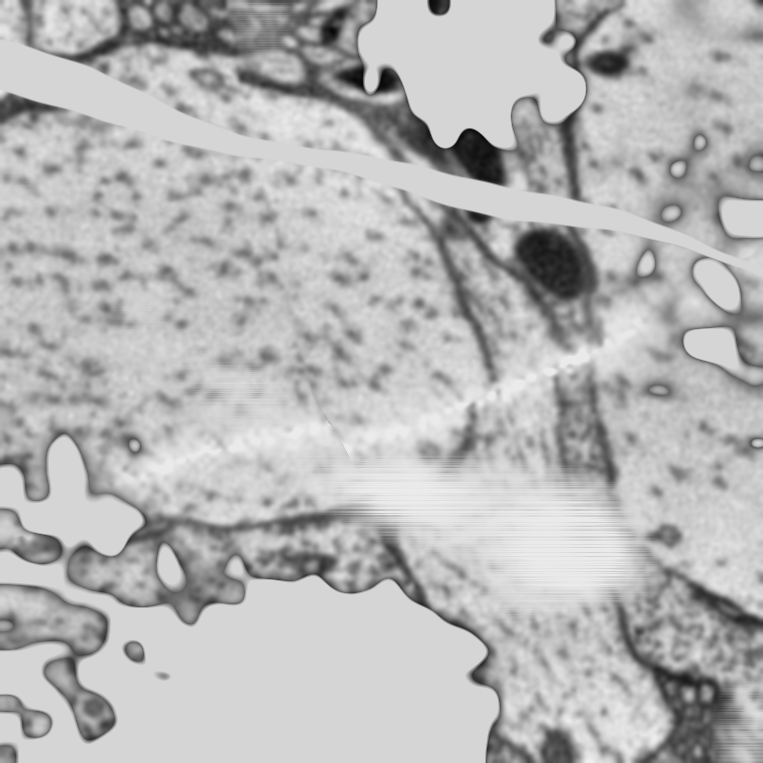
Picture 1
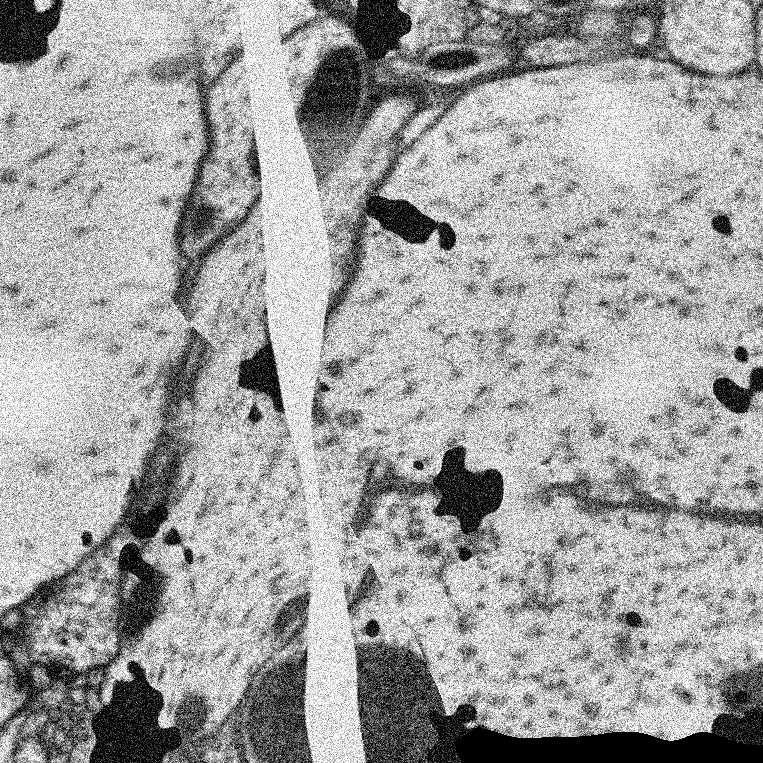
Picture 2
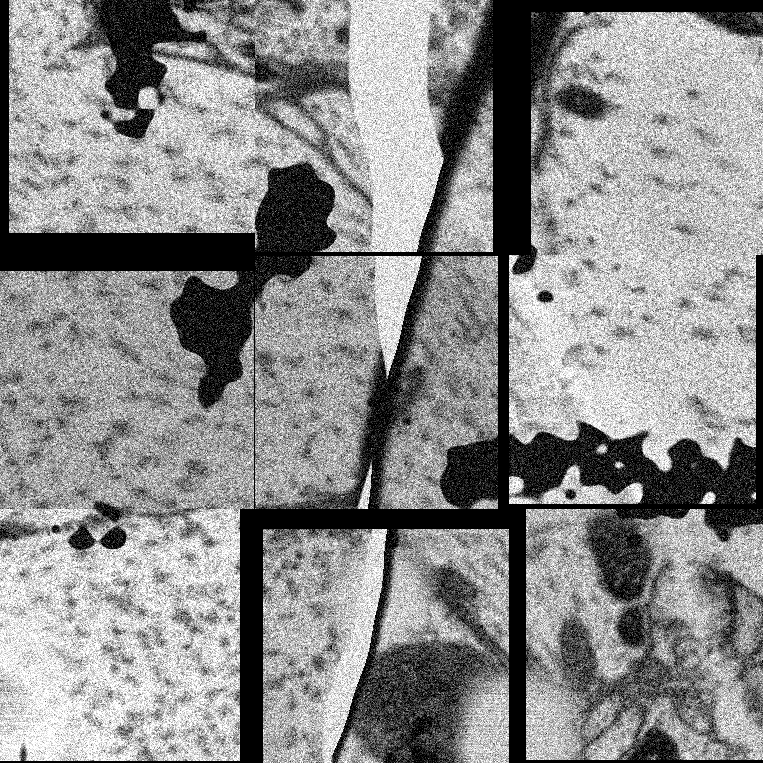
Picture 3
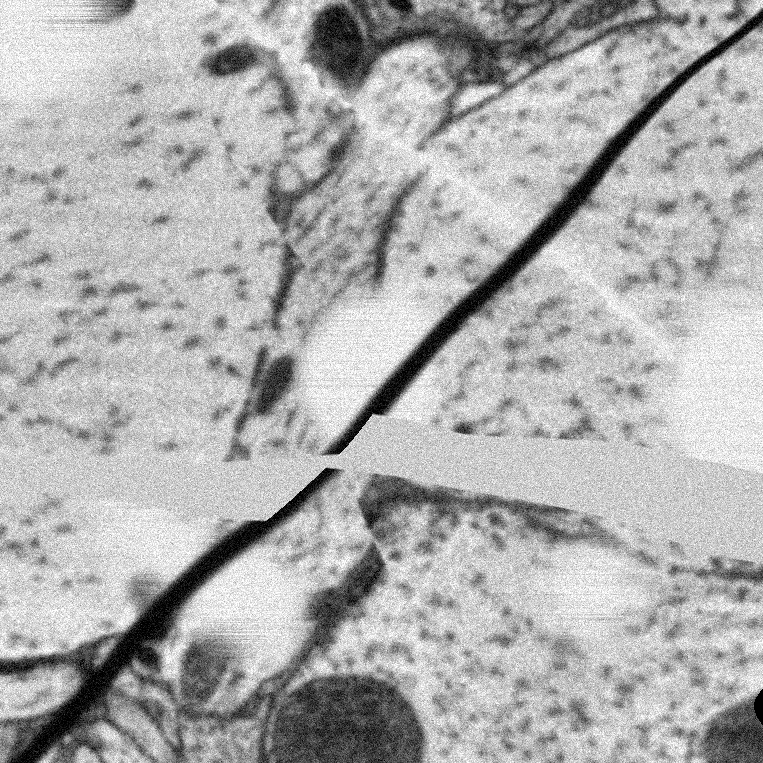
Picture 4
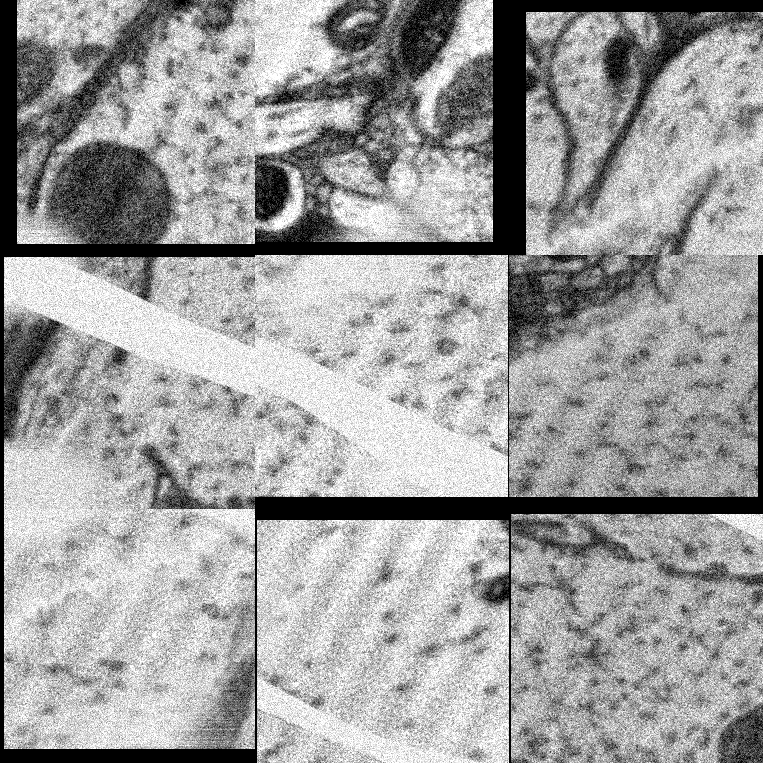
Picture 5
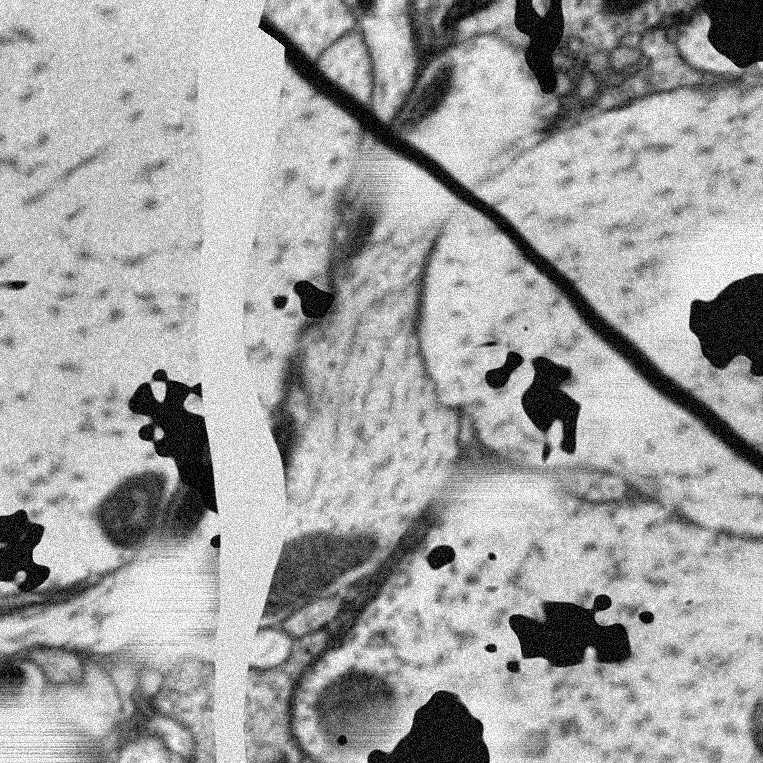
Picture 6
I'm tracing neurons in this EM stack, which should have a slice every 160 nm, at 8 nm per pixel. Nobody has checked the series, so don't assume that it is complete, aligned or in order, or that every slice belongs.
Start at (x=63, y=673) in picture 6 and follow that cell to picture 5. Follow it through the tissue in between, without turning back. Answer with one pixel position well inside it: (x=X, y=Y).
(x=351, y=169)

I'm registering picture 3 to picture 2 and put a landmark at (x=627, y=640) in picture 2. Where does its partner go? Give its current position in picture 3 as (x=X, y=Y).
(x=116, y=651)

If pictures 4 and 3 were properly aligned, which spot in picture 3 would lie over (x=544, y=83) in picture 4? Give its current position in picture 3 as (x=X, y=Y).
(x=213, y=89)

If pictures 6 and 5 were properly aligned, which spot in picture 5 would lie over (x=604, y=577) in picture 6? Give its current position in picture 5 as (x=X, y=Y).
(x=574, y=612)

